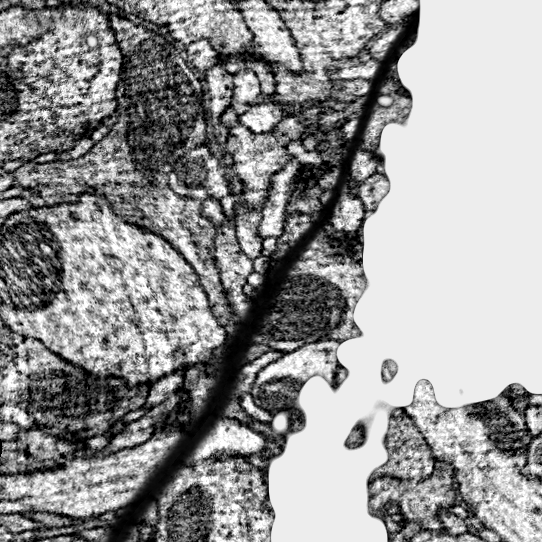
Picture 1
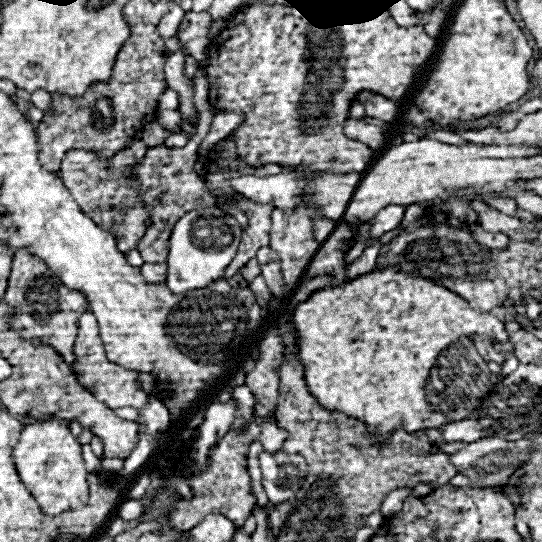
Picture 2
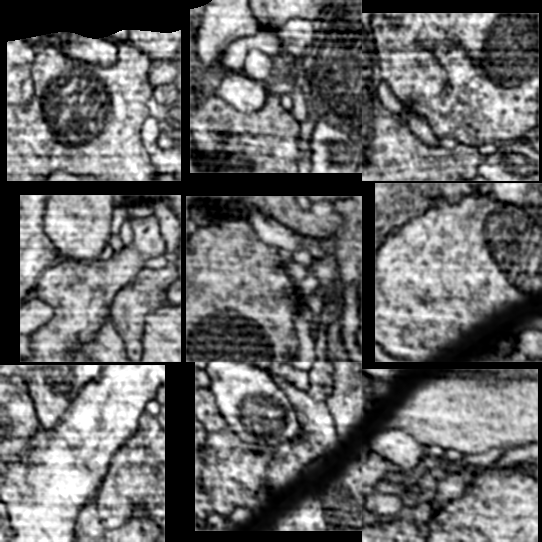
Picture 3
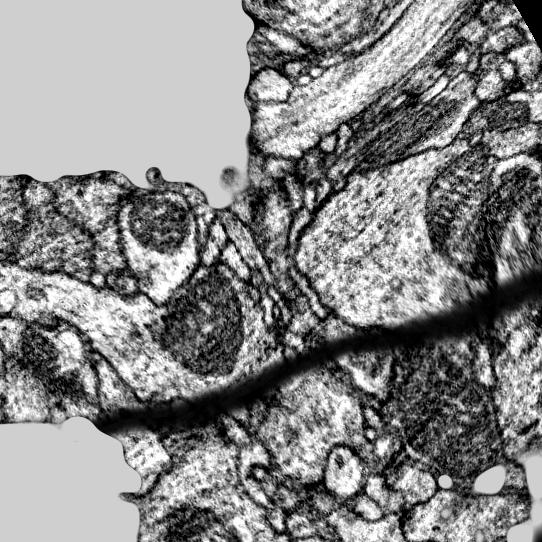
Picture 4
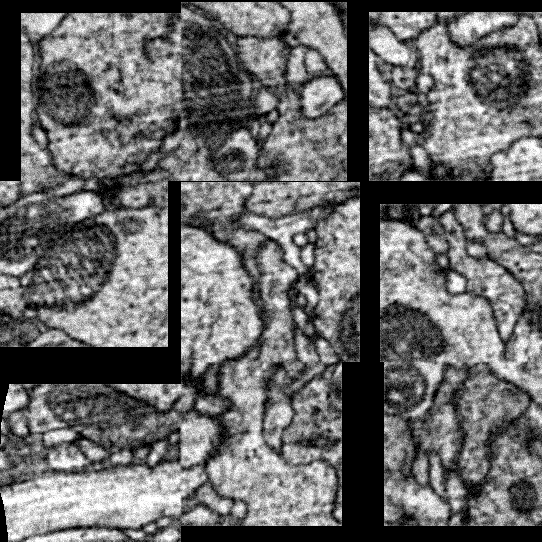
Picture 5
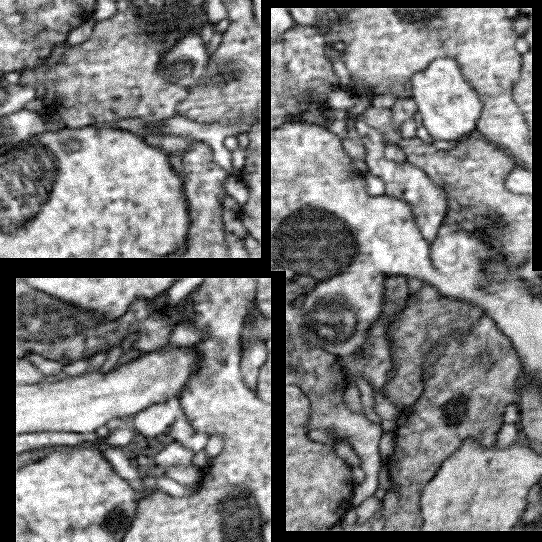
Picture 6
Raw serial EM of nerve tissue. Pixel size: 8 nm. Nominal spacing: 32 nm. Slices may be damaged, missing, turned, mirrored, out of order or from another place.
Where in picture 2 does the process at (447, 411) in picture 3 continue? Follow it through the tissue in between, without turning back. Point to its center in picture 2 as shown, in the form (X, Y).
(427, 168)

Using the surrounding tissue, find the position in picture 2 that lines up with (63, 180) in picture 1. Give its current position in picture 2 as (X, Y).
(409, 460)

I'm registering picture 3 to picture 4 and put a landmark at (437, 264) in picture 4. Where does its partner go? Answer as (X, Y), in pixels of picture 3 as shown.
(473, 240)

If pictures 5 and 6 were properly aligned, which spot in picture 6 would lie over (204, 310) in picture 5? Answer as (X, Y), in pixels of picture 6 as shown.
(132, 211)

